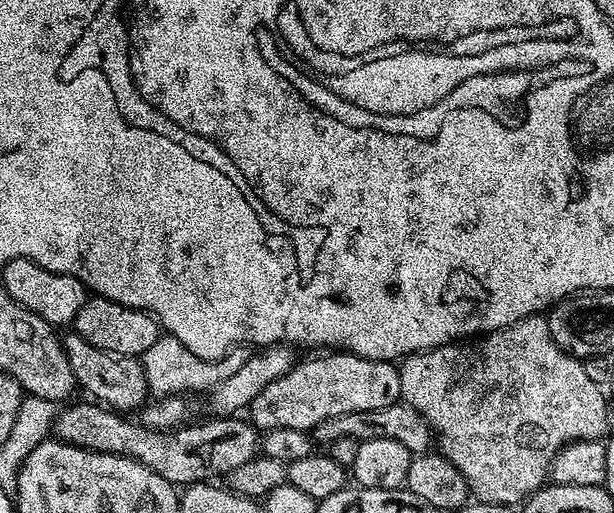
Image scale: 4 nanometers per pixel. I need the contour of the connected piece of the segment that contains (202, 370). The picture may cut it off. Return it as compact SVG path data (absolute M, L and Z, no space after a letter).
M161 335L155 343L151 343L151 347L147 347L147 351L141 354L139 360L145 372L145 385L154 398L159 398L189 395L189 392L201 393L204 389L205 392L212 391L219 383L223 383L223 379L235 375L235 371L239 371L239 367L247 363L250 355L248 348L234 347L226 357L220 357L218 361L204 361L199 359L199 355L187 351L187 347L179 343L179 339Z

